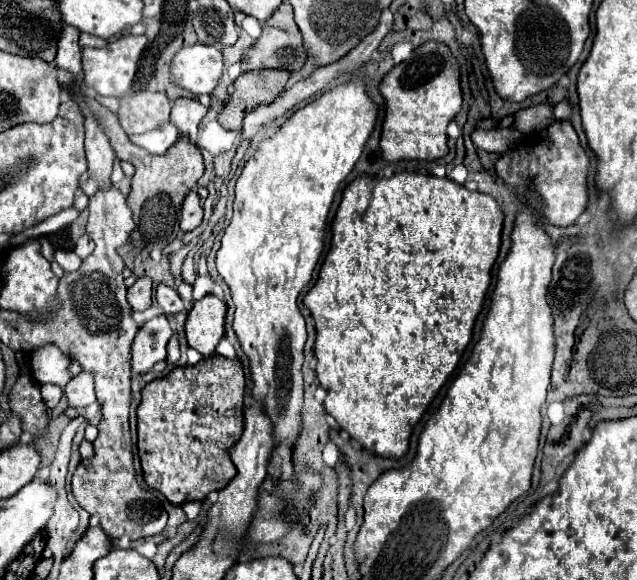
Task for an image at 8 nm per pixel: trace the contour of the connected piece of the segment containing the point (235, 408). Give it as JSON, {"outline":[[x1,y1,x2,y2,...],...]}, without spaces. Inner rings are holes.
{"outline":[[210,356,196,366,174,368,168,376,152,380,142,390,142,402,138,408,138,454,142,462,144,480,150,488,162,492,172,504,184,504,190,500,206,500,214,490,222,490,236,468,230,460,230,446,238,442,244,428,244,370,238,358]]}

